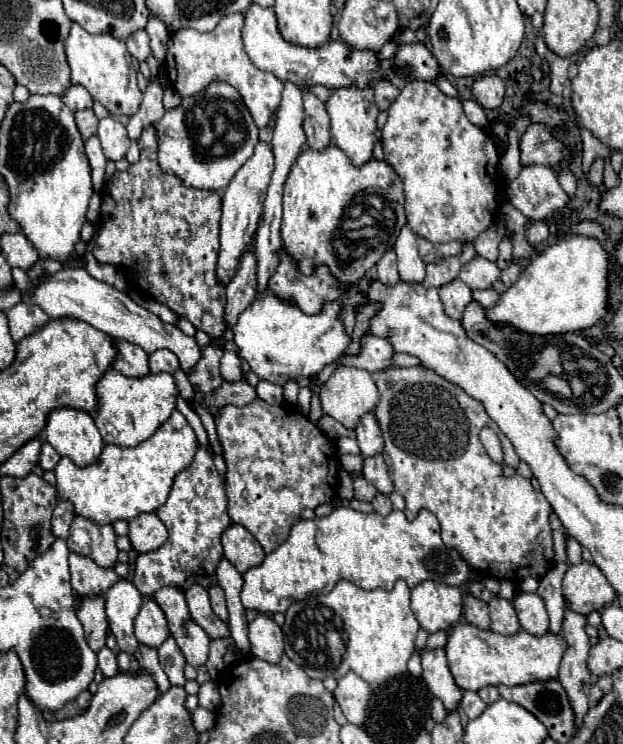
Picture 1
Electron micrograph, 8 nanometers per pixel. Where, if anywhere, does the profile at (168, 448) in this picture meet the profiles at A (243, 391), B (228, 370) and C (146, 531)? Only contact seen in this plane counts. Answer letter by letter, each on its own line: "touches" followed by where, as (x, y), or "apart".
A: apart
B: apart
C: touches (141, 513)

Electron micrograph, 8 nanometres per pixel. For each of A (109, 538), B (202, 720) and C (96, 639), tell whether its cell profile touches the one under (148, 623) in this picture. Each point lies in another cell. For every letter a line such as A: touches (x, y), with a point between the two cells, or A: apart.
A: apart
B: apart
C: apart

